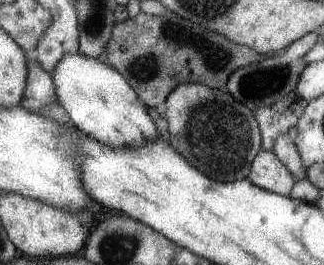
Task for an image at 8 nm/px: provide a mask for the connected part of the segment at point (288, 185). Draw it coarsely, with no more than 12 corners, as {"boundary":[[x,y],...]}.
{"boundary":[[262,149],[249,179],[289,196],[296,177],[271,150]]}

